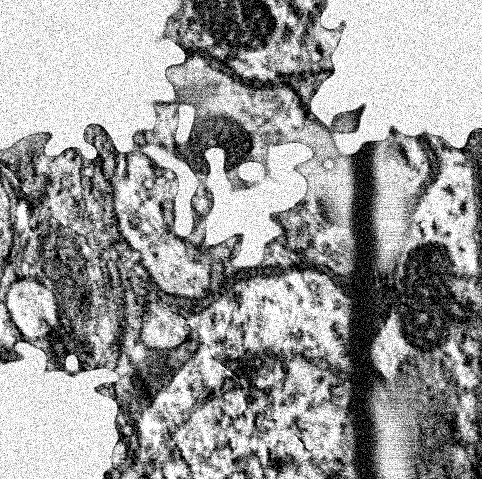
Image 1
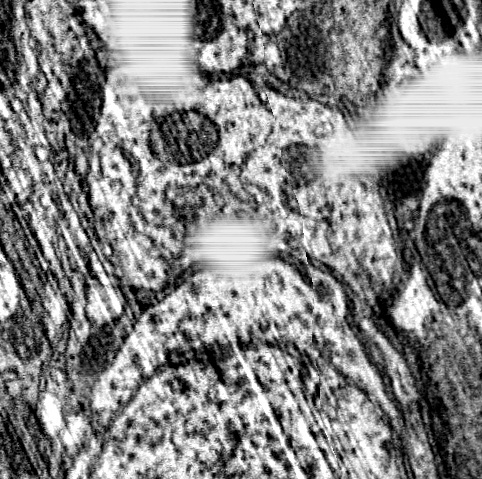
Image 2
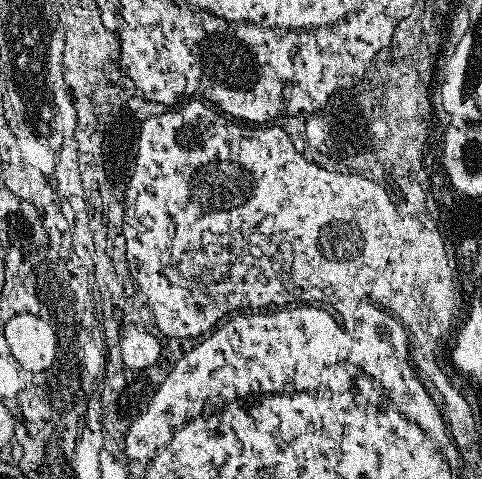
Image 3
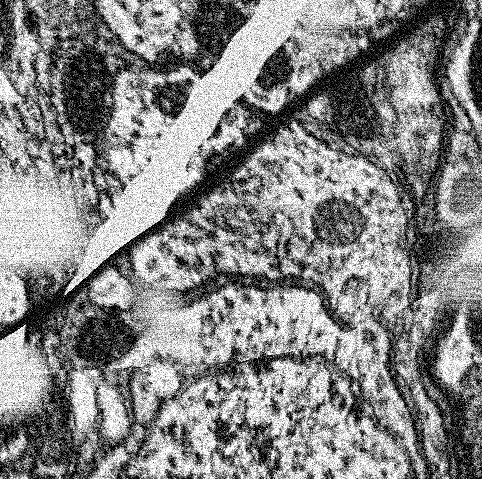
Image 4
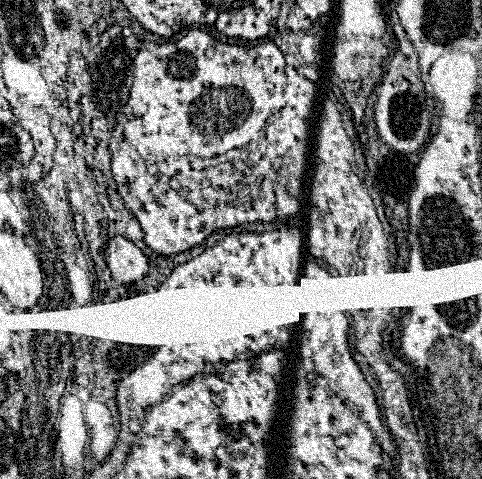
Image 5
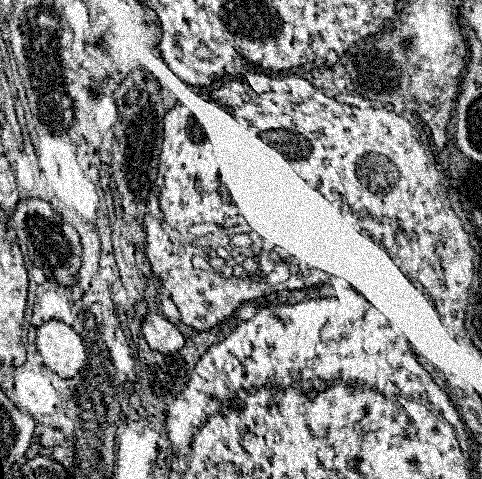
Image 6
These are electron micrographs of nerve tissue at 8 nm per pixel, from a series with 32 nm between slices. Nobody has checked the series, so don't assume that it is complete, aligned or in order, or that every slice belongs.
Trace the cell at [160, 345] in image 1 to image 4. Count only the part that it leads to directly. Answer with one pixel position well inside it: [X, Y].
[111, 289]

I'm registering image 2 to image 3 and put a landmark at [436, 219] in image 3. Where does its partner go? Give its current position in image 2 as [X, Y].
[377, 177]

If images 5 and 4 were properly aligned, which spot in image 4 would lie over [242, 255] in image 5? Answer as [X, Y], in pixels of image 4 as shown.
[245, 309]

